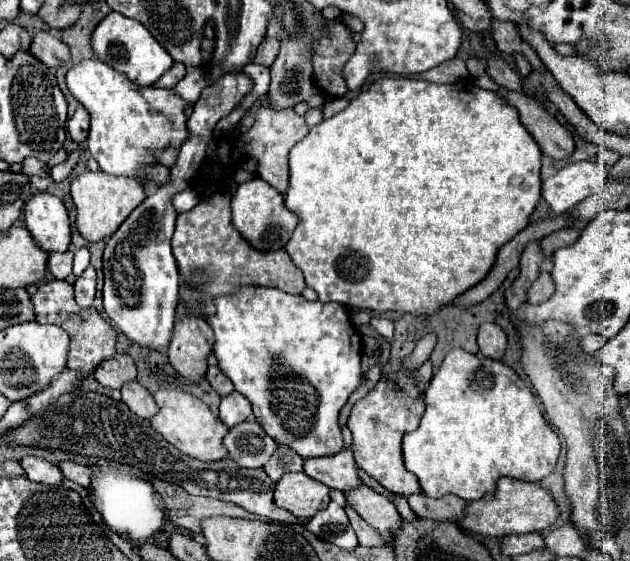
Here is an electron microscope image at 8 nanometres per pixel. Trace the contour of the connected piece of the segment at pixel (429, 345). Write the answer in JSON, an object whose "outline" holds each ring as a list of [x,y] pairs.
{"outline":[[[426,335],[426,337],[422,337],[420,341],[418,341],[418,345],[416,345],[416,349],[414,349],[414,353],[408,357],[408,359],[404,359],[404,363],[408,365],[408,367],[418,367],[418,365],[422,365],[428,357],[430,357],[430,353],[432,353],[432,349],[434,349],[434,345],[436,345],[436,335]]]}

